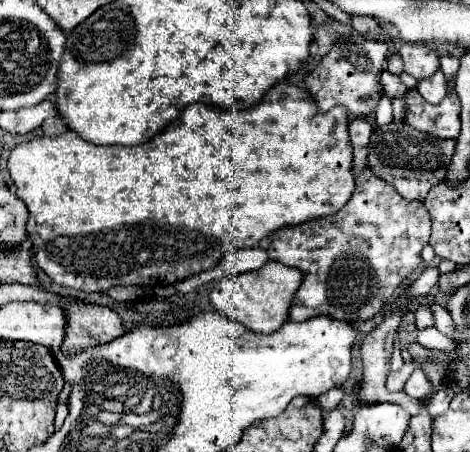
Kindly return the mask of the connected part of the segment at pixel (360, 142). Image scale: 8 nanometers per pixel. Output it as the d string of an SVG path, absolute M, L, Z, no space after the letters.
M354 118L350 122L350 142L354 148L352 172L356 180L356 190L352 198L338 212L334 216L302 222L300 226L284 226L270 234L272 240L268 248L270 260L300 268L304 274L304 280L290 304L288 320L292 322L304 322L316 314L328 314L332 318L348 320L348 322L368 320L374 314L378 314L396 296L398 288L410 278L410 274L422 262L420 252L430 238L430 216L422 202L408 202L400 198L400 194L396 194L392 186L388 186L384 180L374 176L366 168L370 134L372 134L372 124L368 118Z

